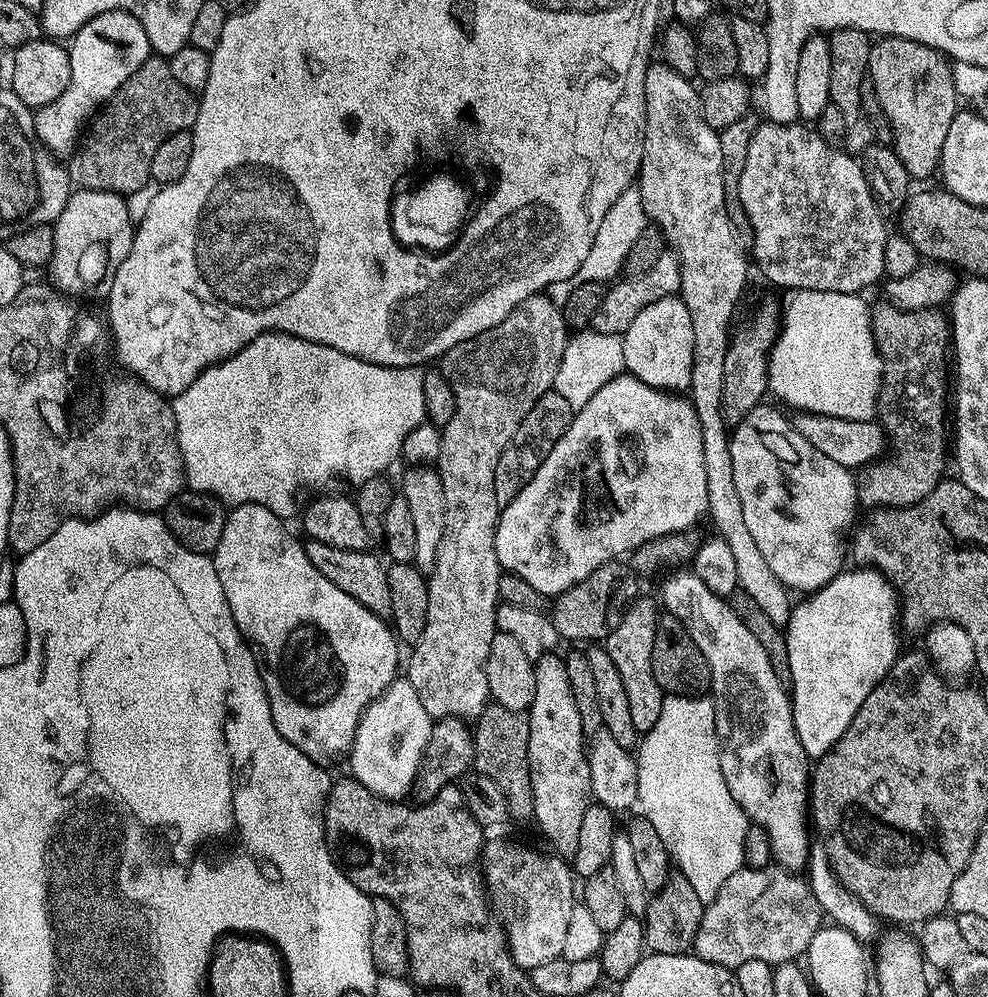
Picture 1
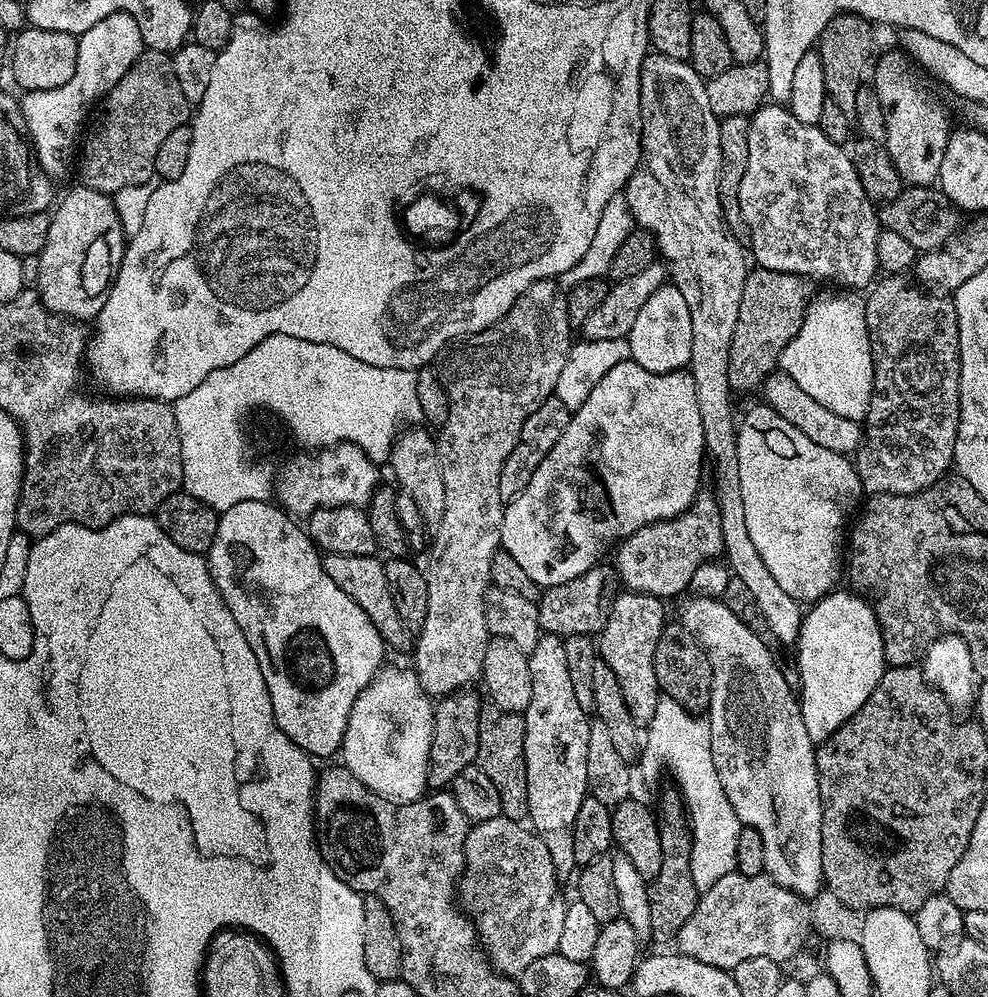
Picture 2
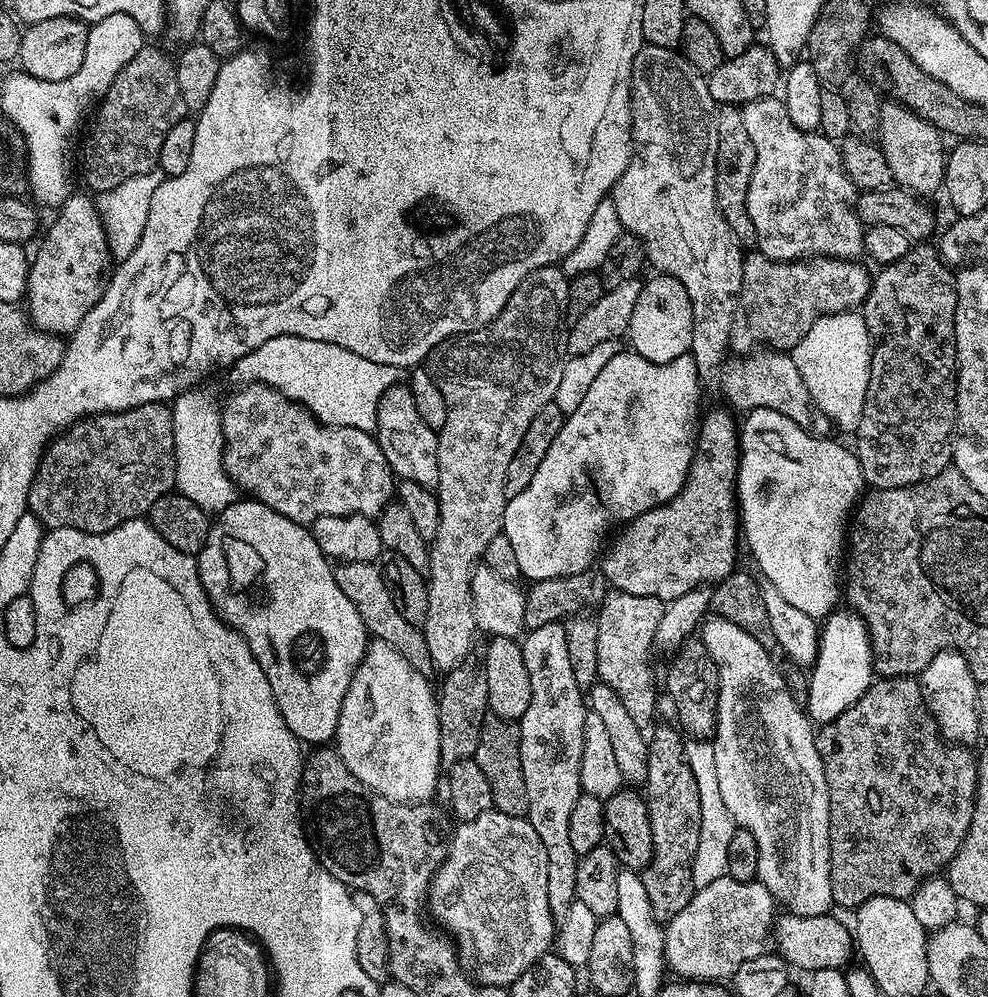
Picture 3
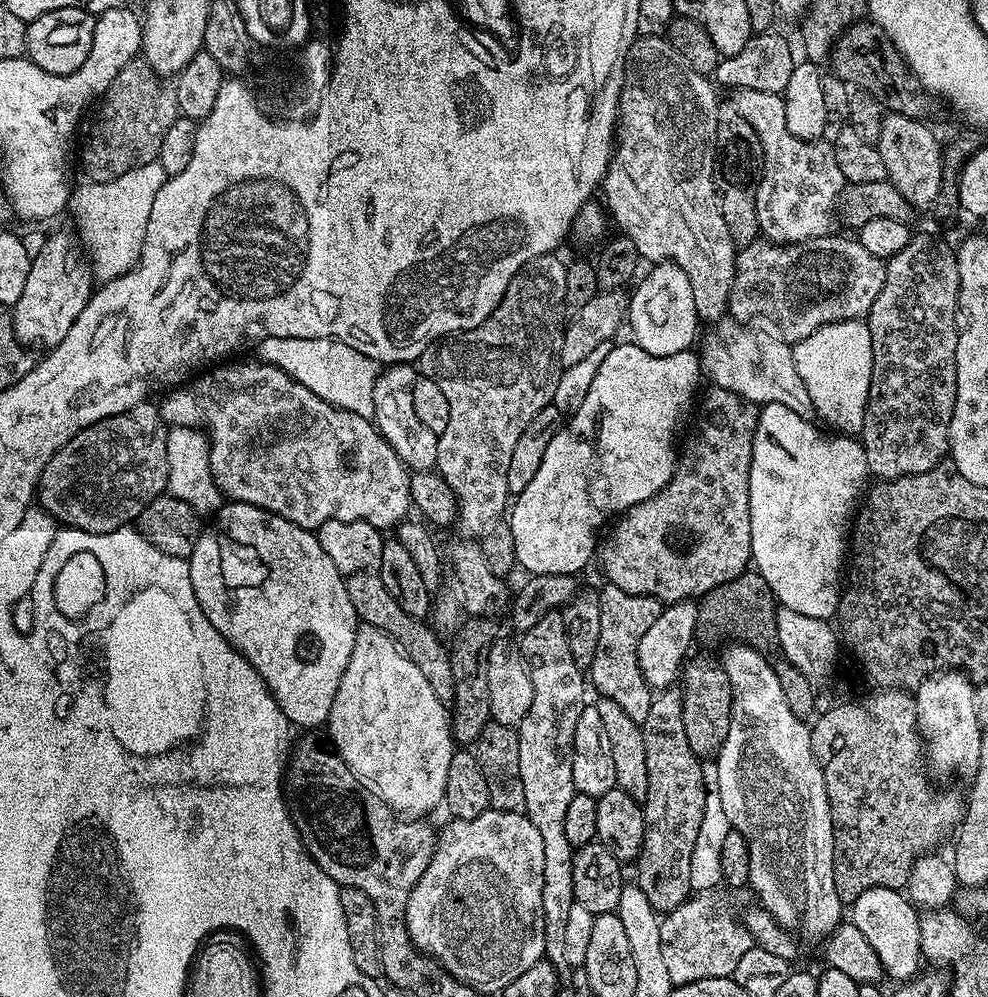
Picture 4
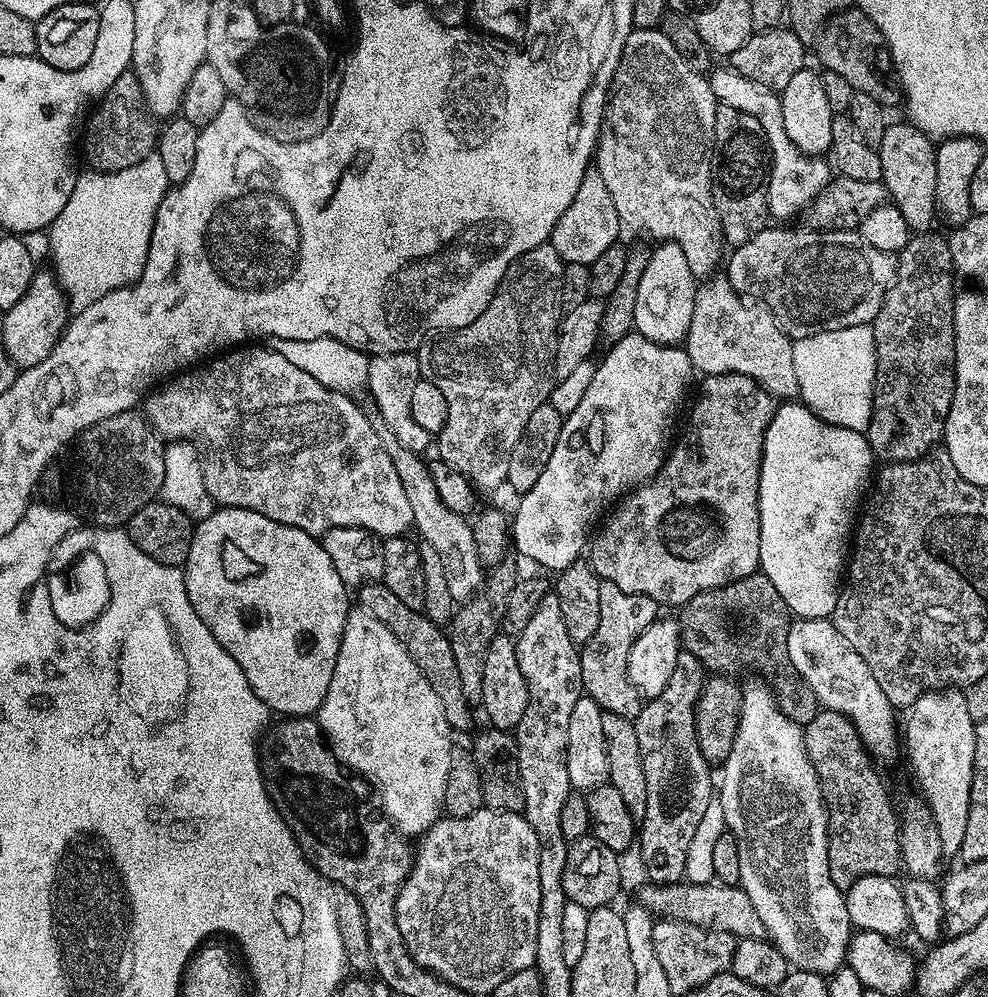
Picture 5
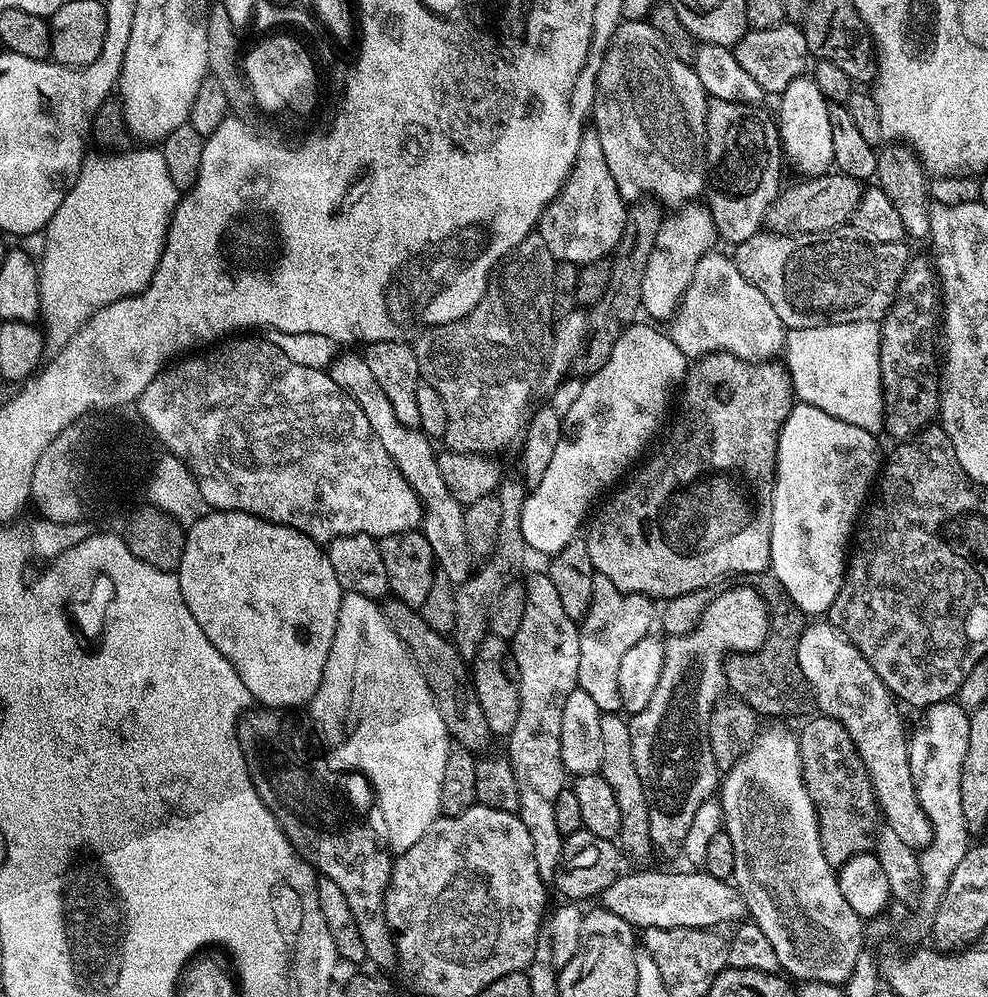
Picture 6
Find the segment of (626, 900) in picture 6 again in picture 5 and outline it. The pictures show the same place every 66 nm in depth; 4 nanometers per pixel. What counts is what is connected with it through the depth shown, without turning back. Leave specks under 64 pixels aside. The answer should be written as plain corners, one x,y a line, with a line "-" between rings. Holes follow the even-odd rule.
681,882
679,884
649,883
647,887
641,890
638,900
653,914
663,914
670,920
685,920
703,928
717,928
741,940
765,939
762,918
758,918
758,910
754,910
750,898
739,886
719,882
711,884

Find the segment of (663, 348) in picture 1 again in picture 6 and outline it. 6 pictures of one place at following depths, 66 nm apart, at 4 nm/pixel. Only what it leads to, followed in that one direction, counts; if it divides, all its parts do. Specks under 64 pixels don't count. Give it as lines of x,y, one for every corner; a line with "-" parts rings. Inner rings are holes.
703,203
687,204
669,216
672,217
669,220
667,217
660,225
658,238
654,238
654,250
650,250
650,262
646,262
646,274
642,274
640,307
645,317
653,316
648,317
653,321
671,321
694,278
698,262
707,252
713,251
715,244
712,243
718,240
712,215

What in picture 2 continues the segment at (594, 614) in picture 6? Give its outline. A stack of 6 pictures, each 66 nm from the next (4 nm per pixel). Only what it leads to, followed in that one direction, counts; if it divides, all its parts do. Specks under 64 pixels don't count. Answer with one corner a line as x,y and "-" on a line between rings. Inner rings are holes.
621,591
610,610
606,626
598,633
599,659
604,660
618,677
622,698
626,698
626,706
637,726
646,726
651,722
662,695
654,674
654,646
658,646
658,638
666,623
664,604
665,601
659,596

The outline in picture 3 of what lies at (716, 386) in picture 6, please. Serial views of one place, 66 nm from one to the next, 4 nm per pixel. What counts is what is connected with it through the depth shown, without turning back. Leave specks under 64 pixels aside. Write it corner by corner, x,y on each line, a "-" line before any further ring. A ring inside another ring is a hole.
724,408
703,413
688,477
680,493
670,498
670,502
629,520
623,525
624,533
605,554
604,579
615,591
653,596
667,602
682,598
682,594
690,594
695,588
715,585
737,571
736,551
742,548
736,495
740,434
738,420

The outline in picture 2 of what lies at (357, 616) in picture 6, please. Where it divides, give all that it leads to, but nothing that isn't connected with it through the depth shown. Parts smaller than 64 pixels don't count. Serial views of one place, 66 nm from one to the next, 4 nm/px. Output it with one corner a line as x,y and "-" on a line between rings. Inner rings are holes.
381,667
380,671
366,686
366,690
362,690
358,694
358,698
354,702
354,710
350,710
348,721
346,722
346,734
344,735
344,743
342,745
343,767
350,770
350,774
354,774
354,778
358,778
358,782
362,782
362,786
366,786
370,790
374,790
374,794
385,796
388,800
395,800
402,804
408,804
412,800
418,800
425,795
428,788
428,759
430,758
430,742
432,741
432,713
434,711
433,701
430,699
423,686
420,685
420,679
416,677
415,671
404,668
388,668

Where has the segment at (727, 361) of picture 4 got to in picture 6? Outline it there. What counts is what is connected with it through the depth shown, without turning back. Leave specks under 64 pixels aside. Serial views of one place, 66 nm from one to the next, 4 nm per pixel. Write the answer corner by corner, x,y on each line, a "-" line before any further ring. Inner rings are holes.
713,250
698,262
694,278
670,321
670,335
674,346
678,346
678,350
682,350
682,354
689,358
707,356
710,352
729,352
743,360
772,362
784,351
786,329
774,306
770,306
770,298
766,298
758,286
742,278
735,259
731,255
723,256
719,250

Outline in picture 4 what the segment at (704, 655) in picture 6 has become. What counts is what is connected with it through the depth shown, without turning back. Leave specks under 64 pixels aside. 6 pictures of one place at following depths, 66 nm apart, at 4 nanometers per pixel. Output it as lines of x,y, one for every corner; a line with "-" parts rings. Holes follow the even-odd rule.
676,690
661,691
653,699
650,714
646,714
646,722
642,726
650,790
642,802
644,848
634,862
634,882
642,894
646,894
650,906
654,906
660,914
673,912
693,895
690,857
694,854
694,842
698,842
708,793
704,789
705,765
700,765
703,764
701,757
695,756
690,750
690,742
686,742
680,697
681,693

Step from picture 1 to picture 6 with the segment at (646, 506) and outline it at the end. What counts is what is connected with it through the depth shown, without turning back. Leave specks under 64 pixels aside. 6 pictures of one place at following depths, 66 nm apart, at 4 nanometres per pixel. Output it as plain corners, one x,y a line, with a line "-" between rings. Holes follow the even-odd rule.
643,322
631,324
622,334
622,338
614,342
614,350
610,353
610,358
606,358
606,366
602,366
602,370
591,373
583,381
582,392
578,398
574,398
574,404
562,417
561,438
557,448
554,449
554,458
550,458
550,466
546,466
546,474
542,474
542,482
538,482
538,486
531,489
524,497
522,538
531,551
533,548
534,551
541,552
545,558
555,556
571,540
577,539
579,532
576,531
579,530
580,523
582,528
593,505
643,454
644,447
651,442
652,435
659,430
660,423
668,412
668,403
671,400
673,403
674,393
678,386
683,385
684,378
688,374
689,357
684,356
682,350
678,350
678,346
674,346
672,337
667,331
659,332
658,329
651,328
656,326
648,324

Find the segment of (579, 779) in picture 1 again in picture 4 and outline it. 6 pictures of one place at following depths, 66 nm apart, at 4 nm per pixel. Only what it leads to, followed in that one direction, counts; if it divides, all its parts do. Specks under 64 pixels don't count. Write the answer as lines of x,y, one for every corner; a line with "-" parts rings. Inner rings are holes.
555,611
546,614
546,618
542,618
539,622
534,622
534,626
519,637
520,652
524,655
524,661
528,667
530,674
530,682
534,686
534,702
530,702
530,710
526,714
526,718
522,718
522,722
518,726
520,737
518,738
518,770
522,774
522,787
526,790
526,815
530,822
534,822
534,830
538,830
540,835
540,919
542,921
542,956
543,959
551,962
555,966
557,973
564,974
569,971
568,963
566,962
566,923
568,915
570,915
570,906
577,904
574,898
574,858
572,857
573,849
570,846
570,841
566,839
566,809
570,807
570,798
574,798
577,794
574,786
574,726
578,726
578,714
582,714
582,710
586,707
584,700
584,684
586,688
585,673
574,662
574,654
570,654
570,645
566,642
566,630
564,623
560,617
560,612

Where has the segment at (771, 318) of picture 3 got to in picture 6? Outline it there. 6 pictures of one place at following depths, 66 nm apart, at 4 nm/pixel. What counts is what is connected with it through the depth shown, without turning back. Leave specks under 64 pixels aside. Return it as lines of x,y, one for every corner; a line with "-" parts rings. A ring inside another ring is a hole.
761,230
754,238
735,245
734,259
742,278
746,278
774,306
785,329
813,328
819,324
838,326
842,322
880,322
896,296
901,276
911,259
907,243
870,242
855,230
815,232
814,234
774,234

